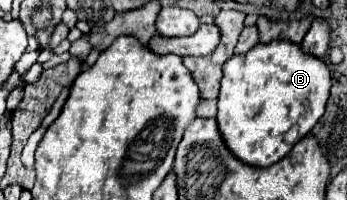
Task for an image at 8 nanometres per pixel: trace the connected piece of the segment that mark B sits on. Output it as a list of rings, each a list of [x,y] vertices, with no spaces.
[[[275,39],[267,45],[257,43],[249,53],[233,55],[225,63],[221,91],[217,97],[217,129],[221,139],[225,141],[227,149],[231,149],[231,153],[243,163],[249,163],[251,167],[269,167],[281,161],[293,149],[293,145],[315,127],[325,111],[329,89],[329,67],[321,59],[303,53],[301,47],[291,41]]]

